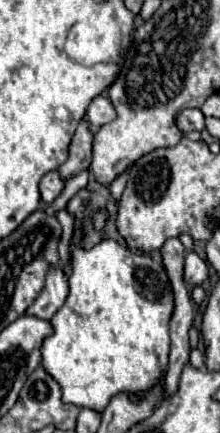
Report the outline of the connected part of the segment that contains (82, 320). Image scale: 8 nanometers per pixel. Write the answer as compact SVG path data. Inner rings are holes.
M101 240L89 250L81 246L69 246L69 250L73 264L73 274L69 276L69 296L65 306L61 306L51 318L55 332L43 342L43 368L59 382L65 404L103 412L115 394L145 392L161 380L169 356L173 292L163 264L155 262L147 254L131 252L115 240Z

